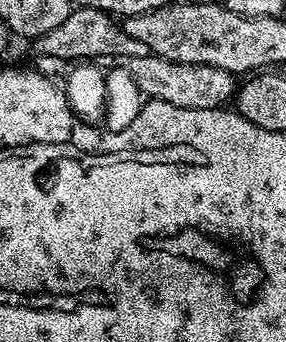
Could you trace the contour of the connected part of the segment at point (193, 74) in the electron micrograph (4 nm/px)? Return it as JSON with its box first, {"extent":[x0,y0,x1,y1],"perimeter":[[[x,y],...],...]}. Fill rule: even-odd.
{"extent":[112,54,237,110],"perimeter":[[[154,54],[148,56],[116,56],[112,59],[115,66],[124,66],[132,75],[143,96],[175,103],[176,106],[196,110],[221,108],[235,96],[237,80],[235,74],[223,68],[206,64],[177,64]]]}

